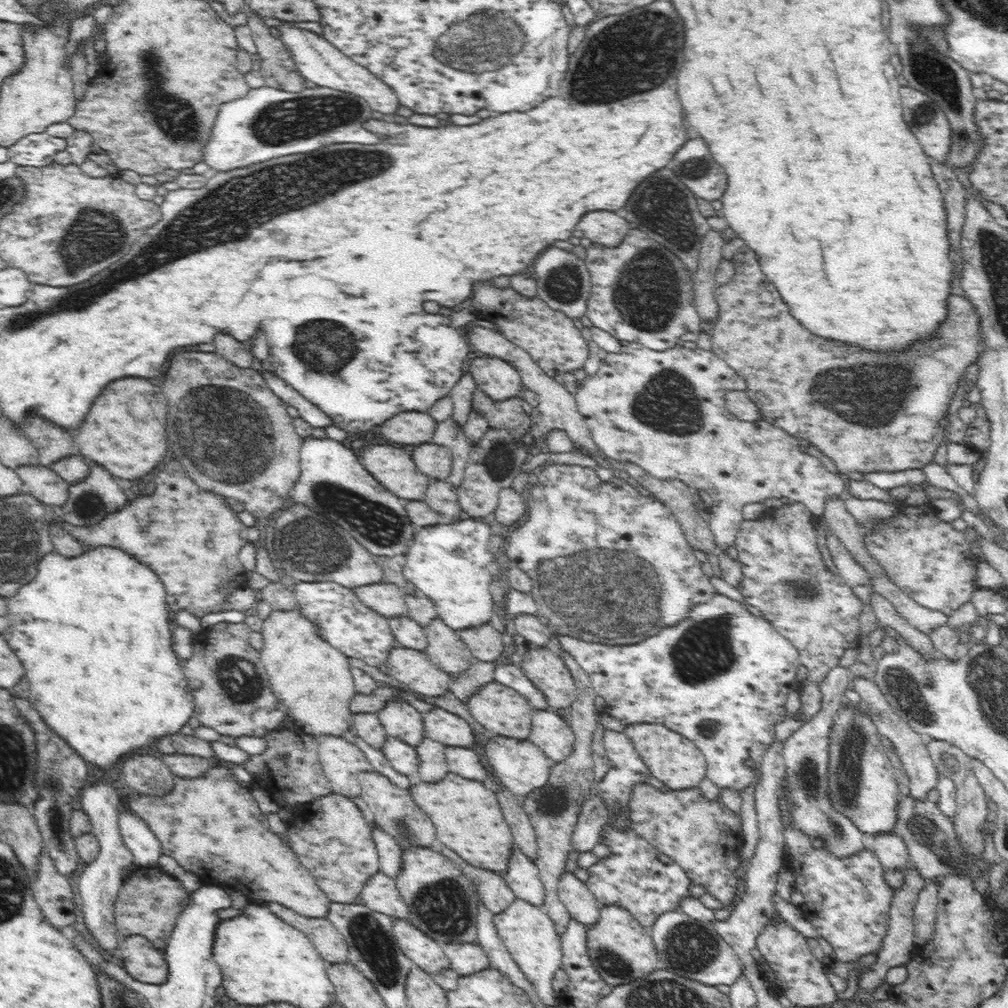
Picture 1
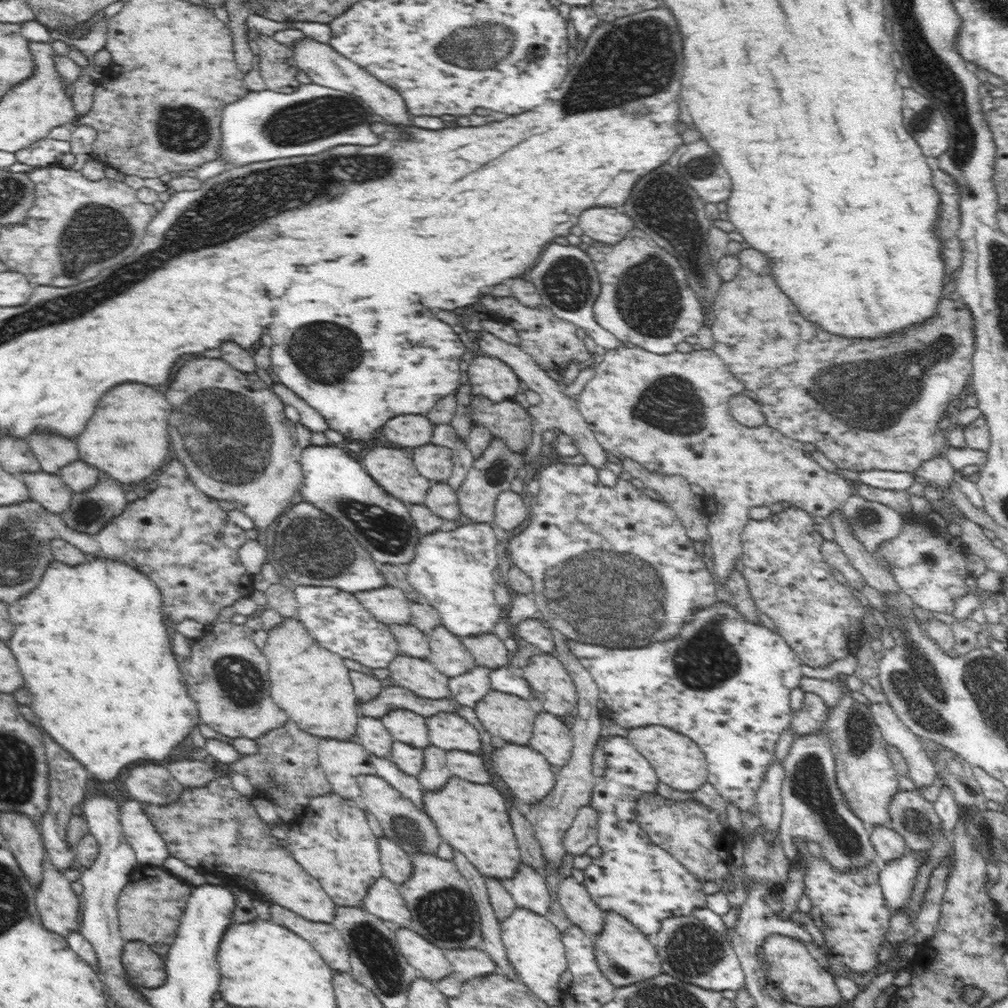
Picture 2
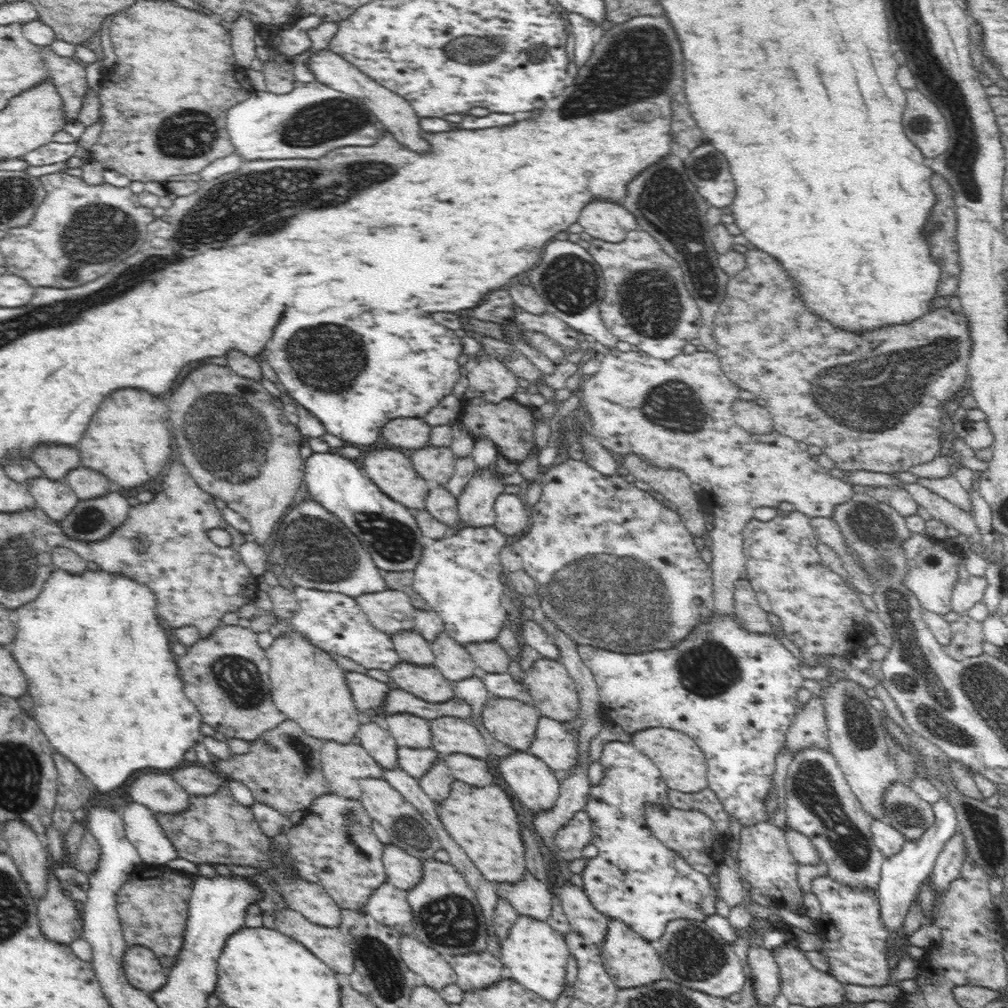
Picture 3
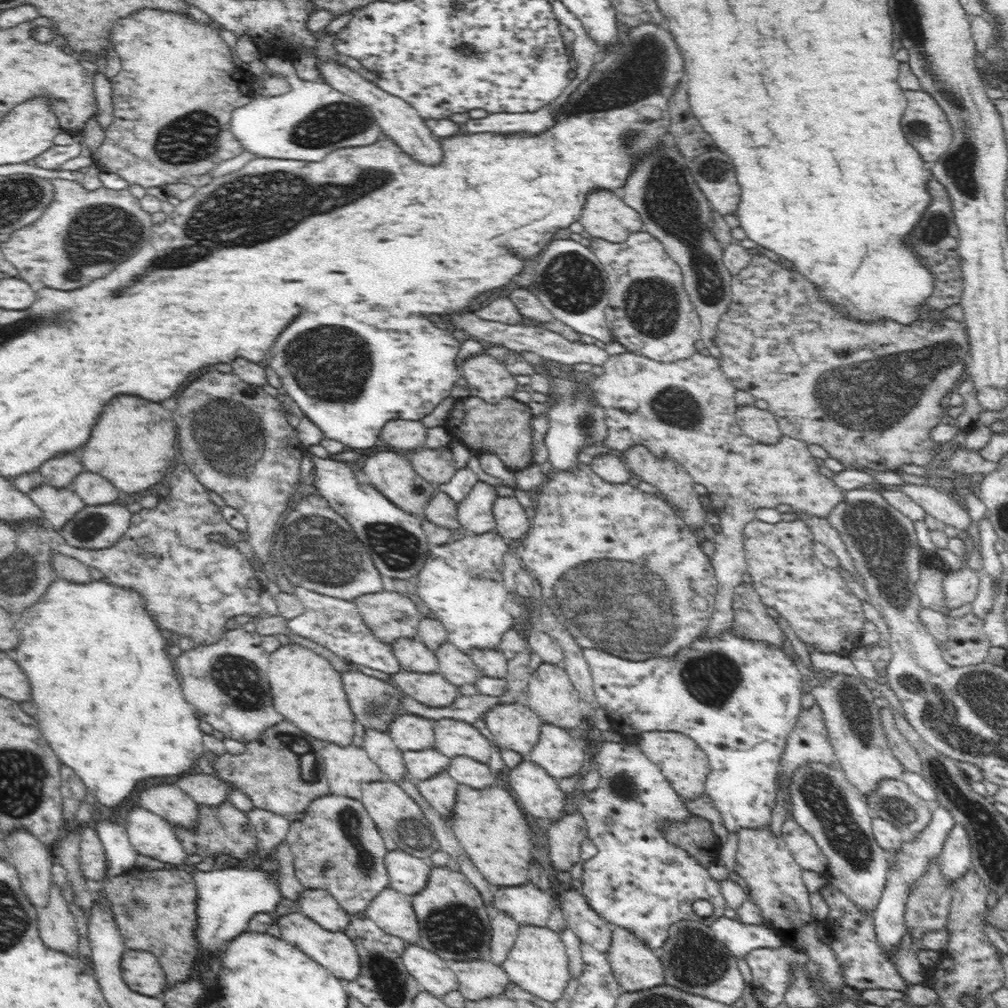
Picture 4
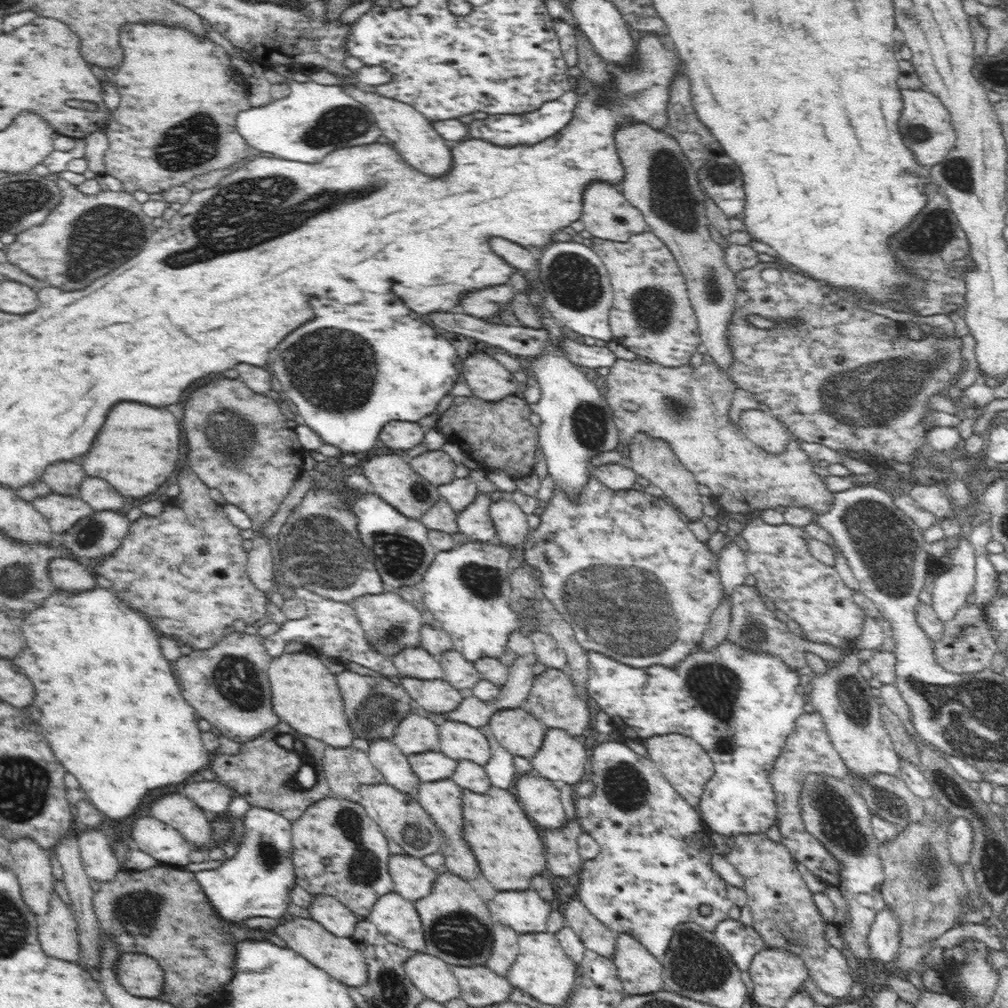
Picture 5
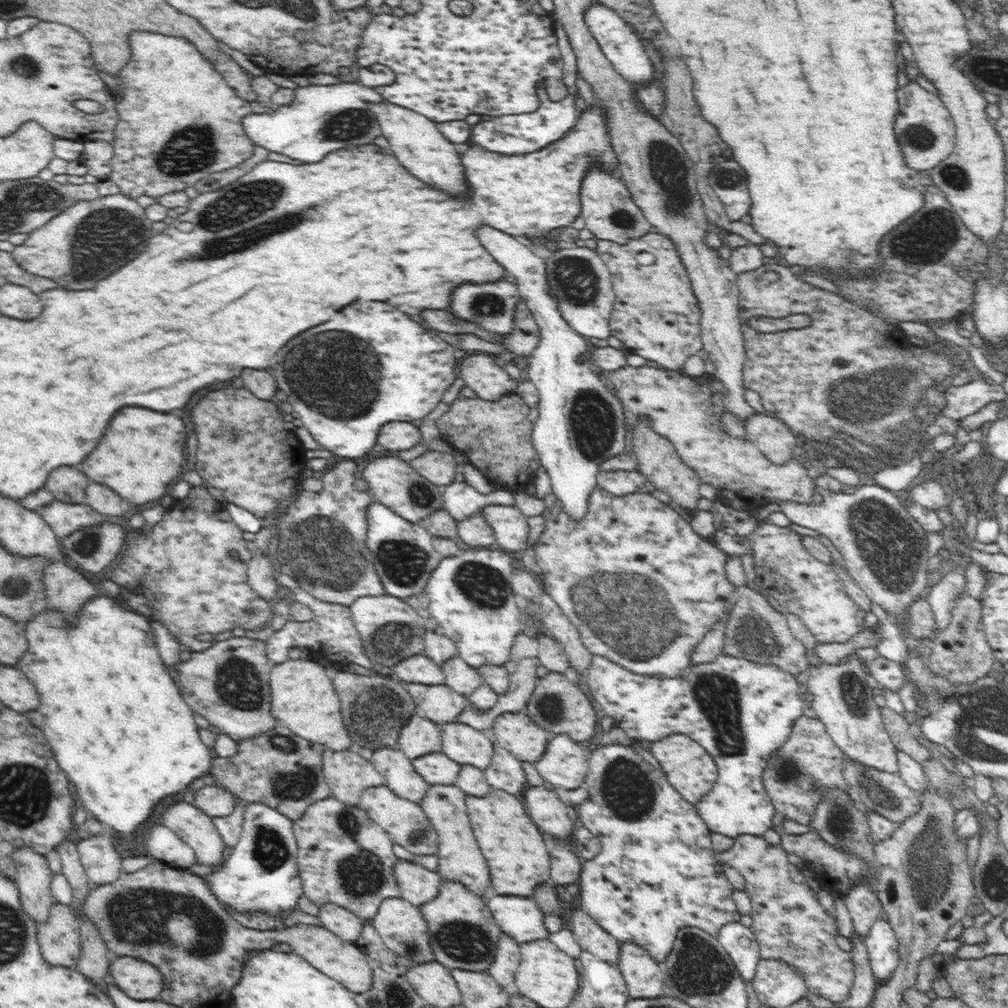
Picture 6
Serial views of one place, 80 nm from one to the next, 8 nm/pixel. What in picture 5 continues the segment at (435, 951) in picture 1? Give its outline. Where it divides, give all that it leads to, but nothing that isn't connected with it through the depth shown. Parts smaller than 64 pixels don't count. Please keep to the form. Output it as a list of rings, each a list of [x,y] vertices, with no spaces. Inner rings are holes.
[[[411,953],[407,961],[406,975],[425,998],[445,1006],[450,999],[460,997],[458,980],[442,959],[428,953]]]

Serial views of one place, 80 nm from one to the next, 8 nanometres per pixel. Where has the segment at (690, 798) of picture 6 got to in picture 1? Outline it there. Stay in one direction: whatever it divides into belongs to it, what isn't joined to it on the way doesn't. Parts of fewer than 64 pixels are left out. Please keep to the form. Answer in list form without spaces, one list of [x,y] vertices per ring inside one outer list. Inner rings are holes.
[[[634,723],[624,726],[623,733],[634,743],[640,758],[652,776],[669,789],[682,790],[699,785],[705,778],[707,761],[703,752],[691,740],[661,724]]]

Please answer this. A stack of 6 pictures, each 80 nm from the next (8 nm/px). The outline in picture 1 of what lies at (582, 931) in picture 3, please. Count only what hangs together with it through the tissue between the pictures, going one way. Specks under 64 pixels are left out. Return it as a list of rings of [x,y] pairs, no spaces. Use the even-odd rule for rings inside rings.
[[[565,872],[559,879],[559,900],[568,910],[569,917],[584,924],[593,925],[600,917],[601,904],[590,893],[585,882],[578,880],[573,873]]]

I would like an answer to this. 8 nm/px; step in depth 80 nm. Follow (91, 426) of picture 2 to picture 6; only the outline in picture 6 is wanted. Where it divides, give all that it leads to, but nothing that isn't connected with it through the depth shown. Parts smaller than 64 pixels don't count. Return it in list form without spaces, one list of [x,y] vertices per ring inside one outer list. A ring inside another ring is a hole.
[[[126,406],[116,412],[96,450],[80,462],[80,470],[90,482],[106,484],[129,504],[134,502],[135,509],[144,508],[144,504],[162,498],[170,482],[182,472],[184,440],[184,422],[178,416]]]

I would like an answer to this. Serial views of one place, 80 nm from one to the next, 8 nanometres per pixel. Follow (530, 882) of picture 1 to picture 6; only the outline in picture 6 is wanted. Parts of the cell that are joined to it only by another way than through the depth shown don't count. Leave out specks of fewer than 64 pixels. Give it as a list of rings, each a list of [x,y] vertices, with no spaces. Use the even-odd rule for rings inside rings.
[[[496,895],[487,904],[502,933],[516,939],[518,944],[548,939],[550,932],[544,925],[545,913],[534,897]]]

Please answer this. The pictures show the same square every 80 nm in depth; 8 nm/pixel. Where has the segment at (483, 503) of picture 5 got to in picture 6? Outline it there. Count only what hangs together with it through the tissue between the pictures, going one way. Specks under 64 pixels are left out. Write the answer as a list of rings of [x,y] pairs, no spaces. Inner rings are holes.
[[[482,510],[457,522],[458,536],[470,547],[496,547],[493,528],[484,519]]]

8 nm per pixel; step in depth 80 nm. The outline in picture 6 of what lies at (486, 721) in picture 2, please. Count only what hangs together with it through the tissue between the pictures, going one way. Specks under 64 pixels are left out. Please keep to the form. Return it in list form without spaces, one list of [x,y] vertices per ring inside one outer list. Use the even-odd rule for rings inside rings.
[[[520,712],[504,713],[494,719],[496,745],[506,749],[518,760],[534,764],[543,754],[550,732]]]

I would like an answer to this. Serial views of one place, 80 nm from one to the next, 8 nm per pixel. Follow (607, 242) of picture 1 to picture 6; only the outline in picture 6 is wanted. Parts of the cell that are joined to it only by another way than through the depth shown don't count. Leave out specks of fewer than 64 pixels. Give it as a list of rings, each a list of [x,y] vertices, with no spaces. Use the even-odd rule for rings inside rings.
[[[601,166],[588,170],[580,188],[580,202],[580,215],[585,220],[585,228],[588,228],[596,239],[624,244],[630,239],[657,232],[656,228],[646,220],[641,208],[631,199],[631,194],[620,179],[618,171],[609,172]]]

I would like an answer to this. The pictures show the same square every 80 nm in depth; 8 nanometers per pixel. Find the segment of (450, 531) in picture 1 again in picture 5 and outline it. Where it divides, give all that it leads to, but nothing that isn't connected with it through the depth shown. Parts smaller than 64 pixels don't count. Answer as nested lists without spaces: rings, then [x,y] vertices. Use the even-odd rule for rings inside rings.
[[[494,540],[480,542],[470,541],[459,544],[447,551],[437,551],[433,563],[422,577],[418,588],[422,591],[423,602],[426,608],[440,622],[442,629],[451,637],[453,648],[464,659],[474,662],[480,657],[499,658],[506,650],[506,642],[512,632],[519,630],[530,618],[524,612],[516,612],[511,606],[514,601],[511,594],[509,576],[509,560],[513,549]]]

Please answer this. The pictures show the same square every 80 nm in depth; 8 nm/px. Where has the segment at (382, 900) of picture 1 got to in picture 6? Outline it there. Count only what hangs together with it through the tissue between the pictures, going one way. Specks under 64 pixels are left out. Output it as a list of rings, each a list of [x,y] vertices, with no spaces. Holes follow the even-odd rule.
[[[388,898],[382,902],[377,915],[369,922],[374,925],[386,946],[397,955],[404,956],[416,964],[426,964],[426,962],[436,962],[434,953],[430,946],[427,922],[419,912],[419,908],[412,905],[404,898]]]

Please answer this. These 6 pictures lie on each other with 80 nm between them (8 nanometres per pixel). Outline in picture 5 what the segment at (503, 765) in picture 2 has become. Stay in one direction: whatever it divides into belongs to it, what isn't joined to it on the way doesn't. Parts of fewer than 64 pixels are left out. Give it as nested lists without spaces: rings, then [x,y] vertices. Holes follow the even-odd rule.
[[[534,772],[518,775],[516,798],[539,830],[560,830],[568,820],[562,807],[559,785]]]

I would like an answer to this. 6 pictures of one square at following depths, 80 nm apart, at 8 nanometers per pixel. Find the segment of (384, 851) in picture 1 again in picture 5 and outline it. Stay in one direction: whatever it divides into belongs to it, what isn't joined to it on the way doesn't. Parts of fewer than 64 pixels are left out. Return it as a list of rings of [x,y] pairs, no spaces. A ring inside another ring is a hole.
[[[403,851],[401,854],[391,854],[387,866],[394,891],[413,903],[426,898],[438,878],[438,872]]]

